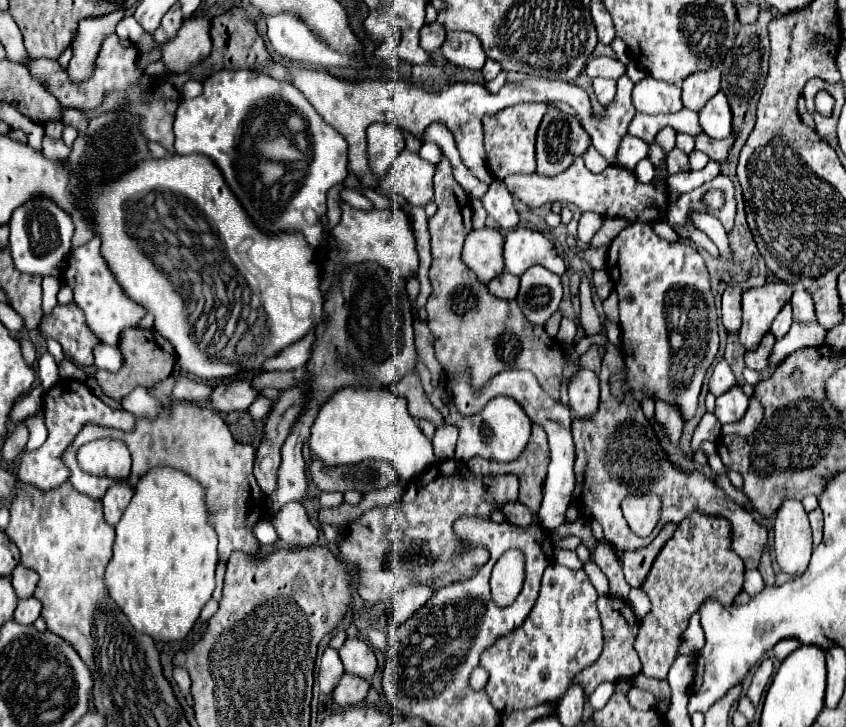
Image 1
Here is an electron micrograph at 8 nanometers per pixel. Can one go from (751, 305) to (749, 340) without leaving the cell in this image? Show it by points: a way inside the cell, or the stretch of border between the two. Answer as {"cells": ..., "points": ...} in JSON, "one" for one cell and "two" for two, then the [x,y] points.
{"cells":"one","points":[[753,331]]}

